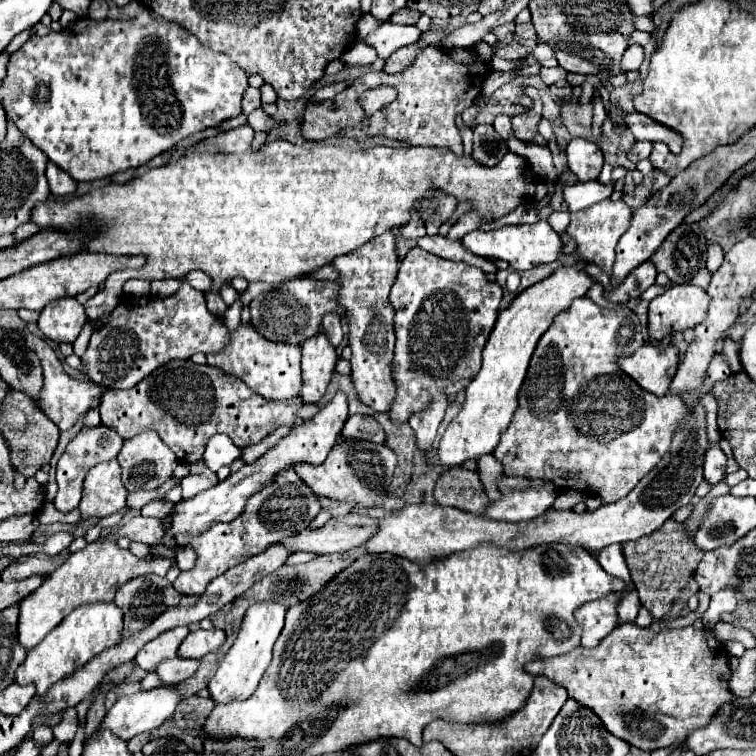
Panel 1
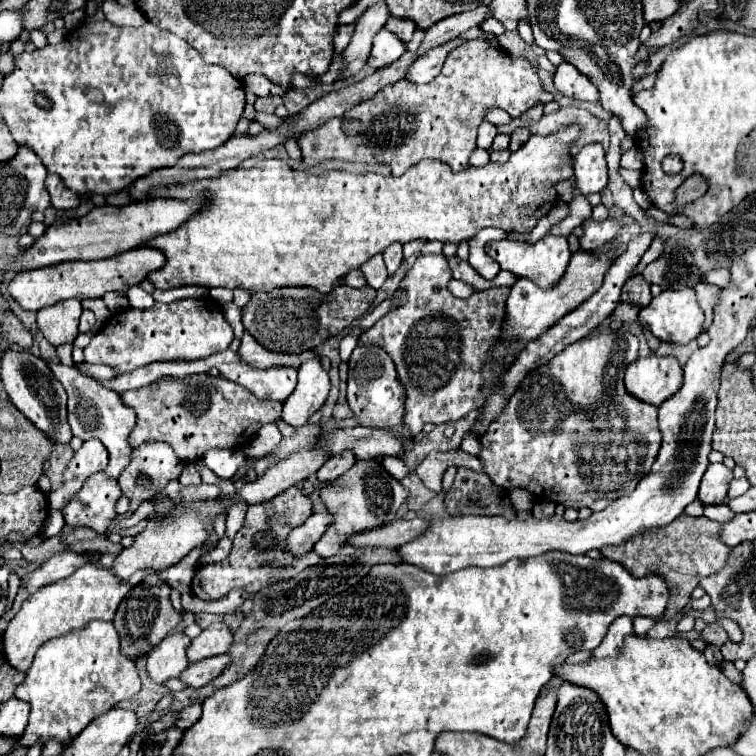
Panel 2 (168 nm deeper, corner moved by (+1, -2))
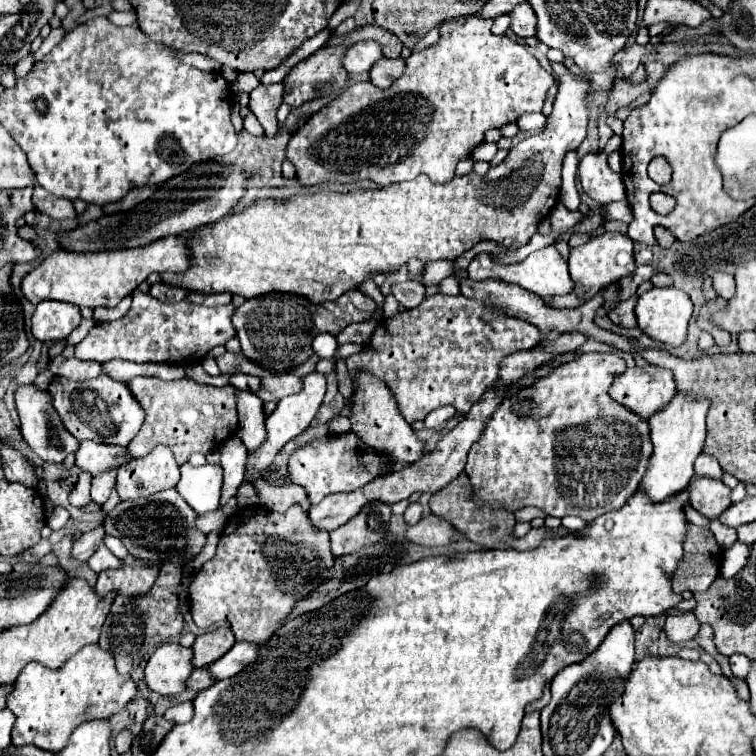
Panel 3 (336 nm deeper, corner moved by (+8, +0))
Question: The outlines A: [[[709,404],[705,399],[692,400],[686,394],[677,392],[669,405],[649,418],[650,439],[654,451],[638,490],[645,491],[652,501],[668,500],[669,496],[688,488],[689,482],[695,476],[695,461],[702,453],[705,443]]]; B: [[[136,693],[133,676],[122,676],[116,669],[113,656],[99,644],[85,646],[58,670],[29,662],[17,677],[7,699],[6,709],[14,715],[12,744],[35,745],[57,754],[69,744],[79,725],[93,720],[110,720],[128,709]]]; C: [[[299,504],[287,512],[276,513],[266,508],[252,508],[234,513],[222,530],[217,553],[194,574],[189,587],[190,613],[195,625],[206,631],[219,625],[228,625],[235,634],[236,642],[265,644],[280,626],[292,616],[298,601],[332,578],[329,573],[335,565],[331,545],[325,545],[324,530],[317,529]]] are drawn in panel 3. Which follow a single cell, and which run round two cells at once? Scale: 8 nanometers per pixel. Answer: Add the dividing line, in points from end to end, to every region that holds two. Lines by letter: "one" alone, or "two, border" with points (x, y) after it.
A: one
B: one
C: one

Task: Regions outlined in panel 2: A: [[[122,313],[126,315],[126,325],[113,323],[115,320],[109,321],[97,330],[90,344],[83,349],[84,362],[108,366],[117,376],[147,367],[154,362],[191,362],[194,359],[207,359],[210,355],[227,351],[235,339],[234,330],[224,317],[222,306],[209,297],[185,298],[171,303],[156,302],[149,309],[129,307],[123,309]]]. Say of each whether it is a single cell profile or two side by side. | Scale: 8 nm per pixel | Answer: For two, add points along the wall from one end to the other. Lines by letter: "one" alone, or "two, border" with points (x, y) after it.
A: one

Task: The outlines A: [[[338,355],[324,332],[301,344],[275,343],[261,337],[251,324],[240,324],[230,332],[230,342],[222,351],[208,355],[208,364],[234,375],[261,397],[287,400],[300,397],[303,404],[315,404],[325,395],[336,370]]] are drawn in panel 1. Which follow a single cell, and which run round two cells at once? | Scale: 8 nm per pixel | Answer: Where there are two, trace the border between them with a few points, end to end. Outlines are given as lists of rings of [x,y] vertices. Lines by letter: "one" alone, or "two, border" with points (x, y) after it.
A: two, border (300, 346), (301, 359), (299, 366), (301, 369), (301, 385), (298, 395)

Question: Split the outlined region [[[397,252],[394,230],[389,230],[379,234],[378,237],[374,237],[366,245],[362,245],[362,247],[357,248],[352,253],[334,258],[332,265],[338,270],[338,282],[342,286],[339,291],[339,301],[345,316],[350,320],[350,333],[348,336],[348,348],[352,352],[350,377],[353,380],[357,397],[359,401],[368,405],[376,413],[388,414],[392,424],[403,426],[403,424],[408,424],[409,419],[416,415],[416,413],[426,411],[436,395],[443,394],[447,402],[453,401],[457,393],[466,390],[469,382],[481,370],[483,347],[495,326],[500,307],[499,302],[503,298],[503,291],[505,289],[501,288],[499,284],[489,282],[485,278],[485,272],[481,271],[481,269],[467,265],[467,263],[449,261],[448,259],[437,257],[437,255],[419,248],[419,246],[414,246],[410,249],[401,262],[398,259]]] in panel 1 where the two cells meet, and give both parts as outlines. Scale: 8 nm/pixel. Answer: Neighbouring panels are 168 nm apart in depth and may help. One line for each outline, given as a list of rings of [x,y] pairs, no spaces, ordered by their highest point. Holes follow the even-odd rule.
[[[389,230],[352,253],[334,258],[332,262],[338,270],[338,282],[342,286],[339,301],[350,320],[348,348],[352,352],[351,380],[359,401],[376,413],[385,414],[392,409],[396,399],[396,384],[392,374],[396,338],[393,329],[394,310],[389,295],[400,265],[397,252],[394,230]]]
[[[414,246],[410,249],[406,257],[400,262],[397,278],[391,287],[389,295],[389,301],[394,310],[393,329],[396,338],[394,358],[392,361],[392,374],[396,384],[396,399],[392,405],[392,409],[388,411],[388,418],[392,424],[396,424],[396,426],[408,424],[412,416],[421,411],[426,411],[426,409],[429,408],[432,399],[436,397],[436,395],[443,394],[447,402],[453,401],[457,393],[466,390],[469,382],[472,381],[475,375],[477,375],[477,372],[481,370],[483,347],[485,343],[487,343],[491,331],[493,331],[495,326],[500,307],[499,302],[501,302],[503,291],[505,290],[501,288],[499,284],[489,282],[485,277],[486,274],[481,271],[481,269],[467,265],[467,263],[449,261],[448,259],[437,257],[437,255],[424,251],[419,248],[419,246]]]

